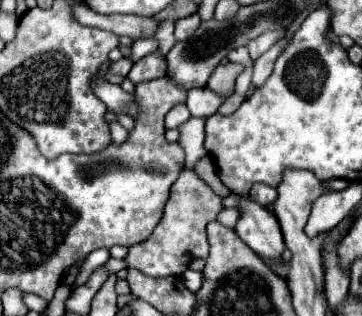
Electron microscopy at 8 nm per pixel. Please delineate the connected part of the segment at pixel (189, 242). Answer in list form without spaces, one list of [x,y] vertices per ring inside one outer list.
[[[182,169],[178,181],[170,189],[170,197],[164,205],[164,215],[152,235],[138,245],[132,245],[126,255],[128,267],[142,271],[148,277],[182,277],[190,261],[208,257],[206,225],[218,217],[224,209],[222,197],[216,195],[208,183],[204,183],[194,169]]]

